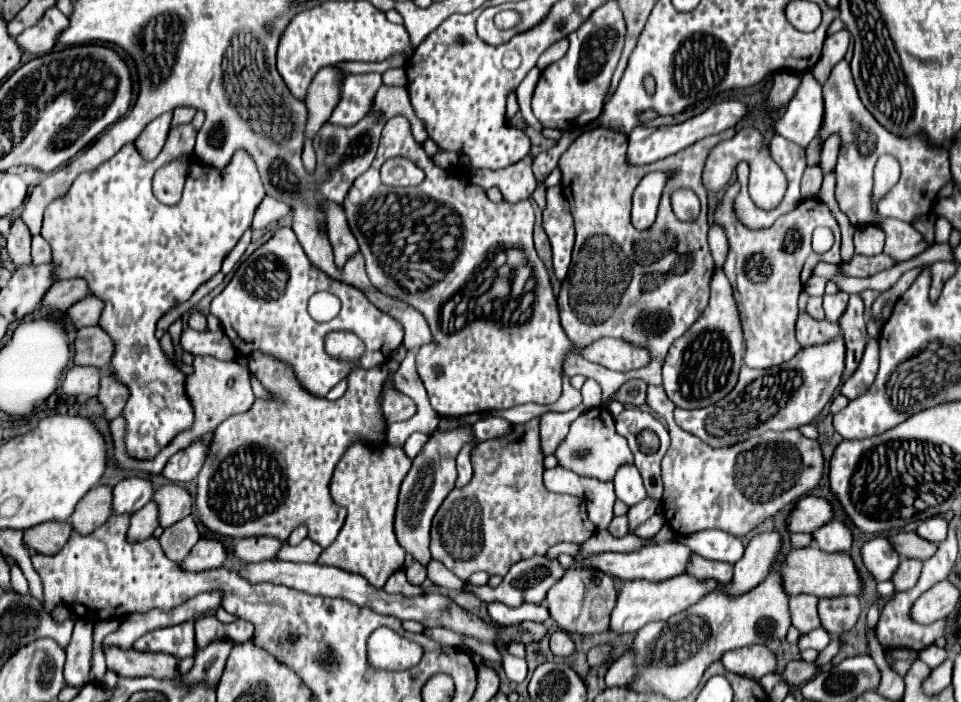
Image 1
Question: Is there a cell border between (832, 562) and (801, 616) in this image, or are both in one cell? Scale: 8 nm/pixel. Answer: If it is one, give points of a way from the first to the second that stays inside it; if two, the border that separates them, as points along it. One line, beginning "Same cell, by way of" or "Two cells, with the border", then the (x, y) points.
Two cells, with the border (790, 597), (805, 593), (819, 598)

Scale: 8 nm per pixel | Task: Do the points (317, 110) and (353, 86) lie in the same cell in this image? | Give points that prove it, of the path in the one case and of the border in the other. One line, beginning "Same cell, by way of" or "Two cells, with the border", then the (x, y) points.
Two cells, with the border (328, 120), (329, 116), (332, 116), (334, 109), (340, 102), (341, 82), (345, 79), (345, 76), (347, 76), (348, 73)

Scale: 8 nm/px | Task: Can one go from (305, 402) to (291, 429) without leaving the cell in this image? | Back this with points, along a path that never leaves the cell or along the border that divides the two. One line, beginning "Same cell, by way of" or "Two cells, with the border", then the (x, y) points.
Same cell, by way of (296, 416)

